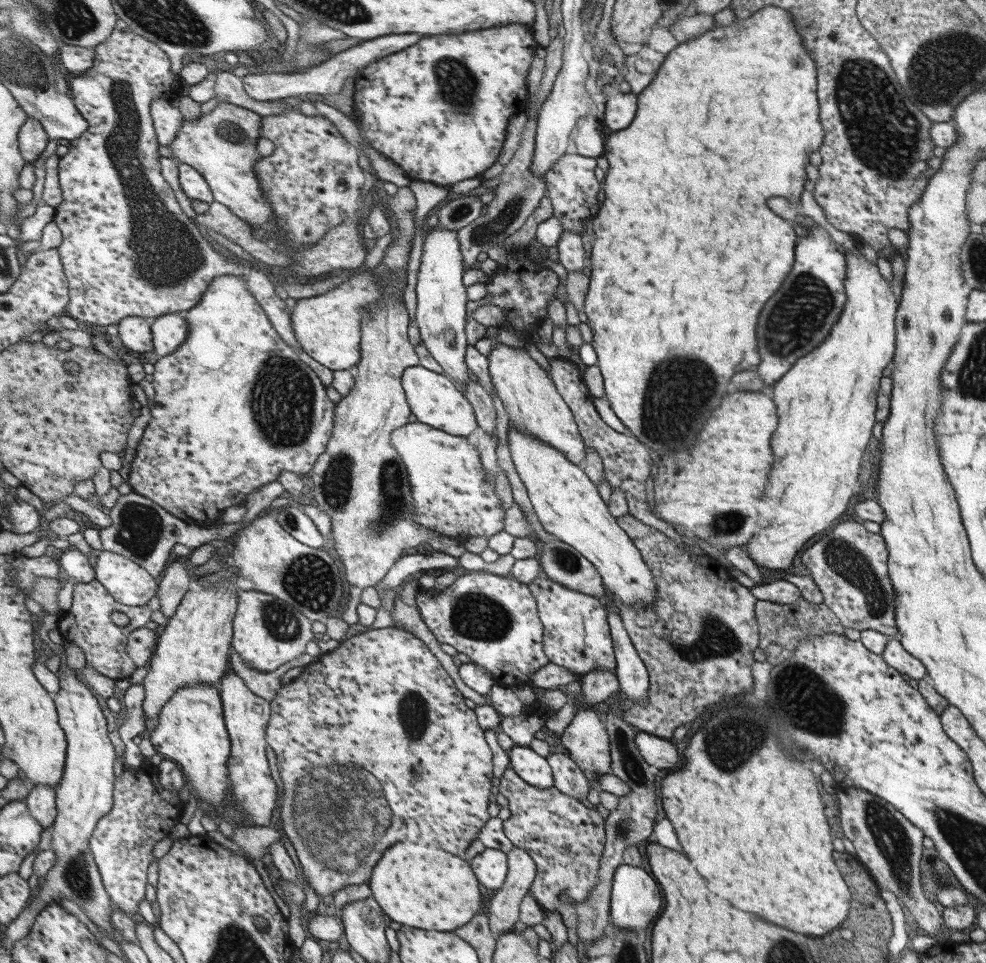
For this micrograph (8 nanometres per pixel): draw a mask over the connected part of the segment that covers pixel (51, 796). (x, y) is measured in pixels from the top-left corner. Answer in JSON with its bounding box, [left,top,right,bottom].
[27,785,60,828]

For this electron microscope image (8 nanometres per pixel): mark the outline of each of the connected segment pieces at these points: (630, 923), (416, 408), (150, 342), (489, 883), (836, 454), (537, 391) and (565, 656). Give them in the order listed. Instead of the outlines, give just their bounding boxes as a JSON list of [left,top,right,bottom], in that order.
[[610,864,662,932],[403,366,478,436],[119,316,155,352],[472,848,510,889],[747,249,898,570],[487,342,586,464],[528,575,618,677]]

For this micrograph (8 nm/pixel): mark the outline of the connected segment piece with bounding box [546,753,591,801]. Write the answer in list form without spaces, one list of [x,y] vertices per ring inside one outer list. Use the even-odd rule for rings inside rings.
[[[551,753],[546,758],[554,771],[555,787],[572,798],[584,800],[590,792],[591,784],[583,770],[568,755]]]

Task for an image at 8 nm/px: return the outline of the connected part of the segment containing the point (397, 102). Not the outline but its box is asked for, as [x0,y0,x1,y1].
[355,24,538,187]

